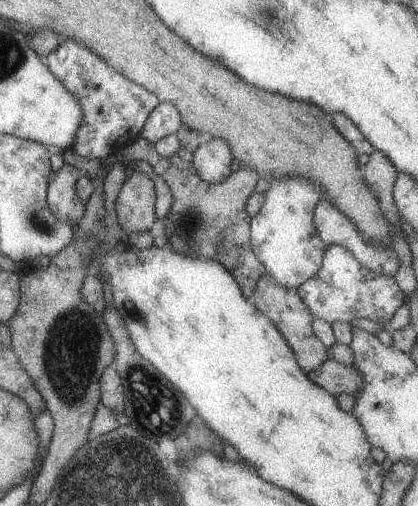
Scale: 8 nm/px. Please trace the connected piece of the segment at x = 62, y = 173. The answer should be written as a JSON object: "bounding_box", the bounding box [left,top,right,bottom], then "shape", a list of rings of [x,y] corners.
{"bounding_box":[46,164,85,224],"shape":[[[63,164],[56,173],[51,173],[48,180],[46,191],[46,202],[52,214],[61,221],[75,224],[83,217],[85,213],[84,203],[77,197],[75,191],[75,182],[83,174],[83,171],[73,167],[71,164]]]}

